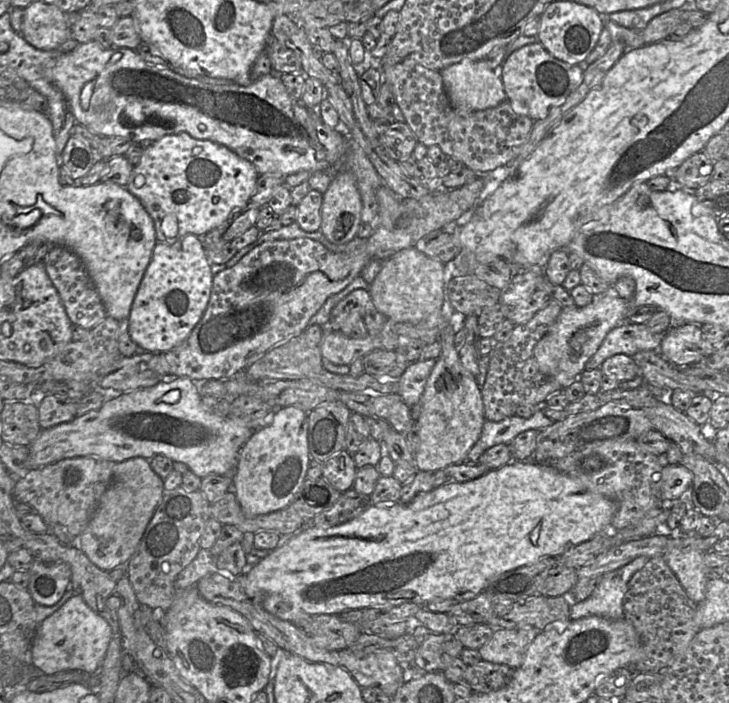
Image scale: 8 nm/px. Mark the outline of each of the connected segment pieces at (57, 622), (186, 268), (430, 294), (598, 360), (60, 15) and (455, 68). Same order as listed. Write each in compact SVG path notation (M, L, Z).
M78 594L37 626L31 646L31 662L47 675L65 671L97 674L112 637L109 623Z
M188 234L175 243L157 242L127 317L132 341L146 352L167 352L178 346L202 317L213 276L200 237Z
M413 246L382 261L380 271L369 285L369 293L377 310L387 319L438 326L442 323L446 286L444 263L427 256Z
M622 322L605 337L596 353L587 361L585 370L597 369L609 357L624 354L630 357L640 351L659 350L664 333L653 333L646 324Z
M41 1L24 8L22 36L39 50L55 50L71 38L65 13L57 6Z
M480 60L461 61L447 66L440 72L450 103L461 116L496 107L506 99L499 71L491 70Z

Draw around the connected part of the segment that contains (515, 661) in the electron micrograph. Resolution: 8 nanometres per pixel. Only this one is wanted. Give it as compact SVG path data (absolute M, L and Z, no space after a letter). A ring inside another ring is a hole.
M532 626L494 630L491 639L478 650L482 660L514 669L523 663L529 645L542 631Z

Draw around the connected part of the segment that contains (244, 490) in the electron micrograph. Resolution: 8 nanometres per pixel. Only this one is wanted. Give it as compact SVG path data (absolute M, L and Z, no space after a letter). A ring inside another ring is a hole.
M292 406L276 408L269 423L254 431L241 447L232 474L232 491L245 515L278 511L297 497L309 465L307 413Z

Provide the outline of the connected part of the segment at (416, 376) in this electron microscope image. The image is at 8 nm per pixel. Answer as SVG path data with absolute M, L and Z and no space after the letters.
M436 359L409 363L403 374L399 377L398 394L409 408L419 403L427 378L435 363Z

